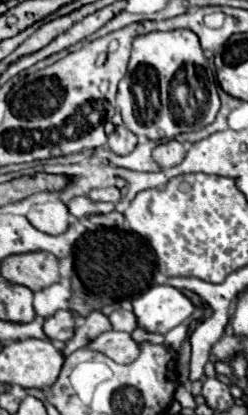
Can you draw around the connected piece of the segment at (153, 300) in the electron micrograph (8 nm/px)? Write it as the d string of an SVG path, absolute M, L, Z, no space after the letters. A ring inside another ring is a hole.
M153 286L133 300L137 326L147 332L165 334L193 314L195 306L173 286Z

